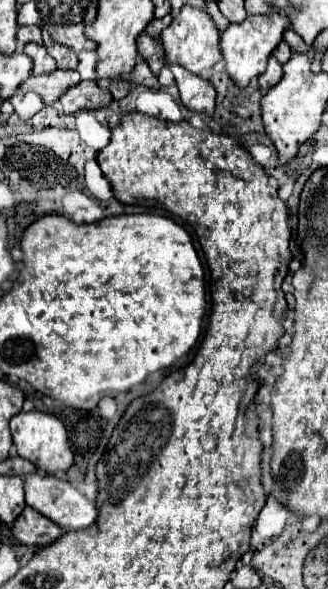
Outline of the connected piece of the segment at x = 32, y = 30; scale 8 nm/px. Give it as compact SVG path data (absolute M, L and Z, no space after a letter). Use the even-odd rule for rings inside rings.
M22 25L18 27L18 43L20 45L26 45L26 43L42 43L42 35L40 35L40 29L36 25Z

